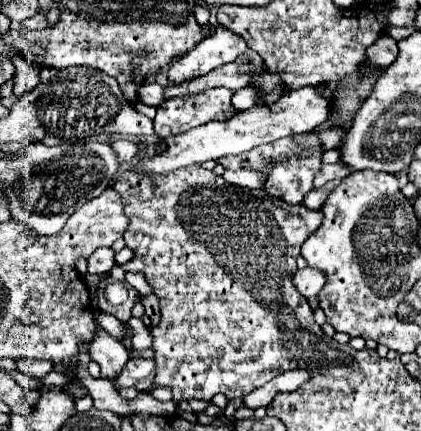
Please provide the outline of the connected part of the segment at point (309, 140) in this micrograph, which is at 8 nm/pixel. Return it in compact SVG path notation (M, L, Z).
M313 133L305 135L293 135L287 139L279 139L271 145L255 147L253 151L247 151L245 155L225 157L219 159L227 169L255 169L267 173L267 185L265 191L285 203L303 203L303 197L313 189L313 179L317 171L321 169L321 149L319 141Z

